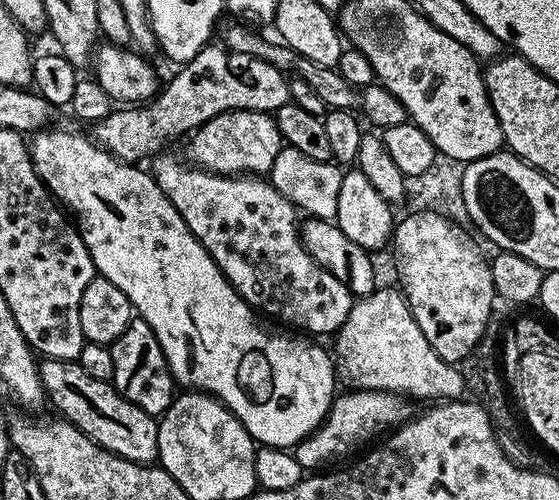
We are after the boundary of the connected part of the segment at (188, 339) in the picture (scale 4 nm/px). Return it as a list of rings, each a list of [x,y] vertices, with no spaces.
[[[42,129],[32,136],[29,143],[29,158],[32,159],[35,169],[48,187],[49,194],[57,200],[58,204],[68,208],[71,215],[71,210],[73,210],[72,218],[81,232],[81,239],[91,253],[96,274],[102,279],[111,281],[111,285],[119,285],[119,289],[123,289],[123,293],[127,293],[127,297],[132,301],[134,312],[143,321],[147,321],[147,325],[151,325],[151,329],[163,349],[163,357],[167,357],[167,365],[173,374],[174,384],[185,389],[204,391],[207,395],[214,395],[243,424],[249,436],[258,444],[292,449],[298,443],[302,443],[329,416],[329,406],[332,405],[335,398],[333,386],[338,386],[339,383],[338,376],[335,374],[334,356],[330,352],[328,355],[317,344],[320,342],[314,341],[304,334],[290,333],[288,330],[285,330],[286,332],[276,331],[273,327],[265,328],[260,323],[262,320],[259,318],[258,312],[254,311],[247,301],[243,301],[243,297],[239,297],[239,293],[227,281],[227,277],[221,272],[219,265],[215,265],[211,253],[207,253],[207,249],[203,249],[203,245],[191,233],[191,229],[187,229],[183,217],[179,217],[175,205],[171,205],[171,201],[163,193],[163,189],[159,189],[159,185],[153,180],[152,174],[148,170],[140,171],[142,169],[140,166],[121,162],[111,152],[97,146],[88,134],[80,135],[77,131],[49,130]]]

